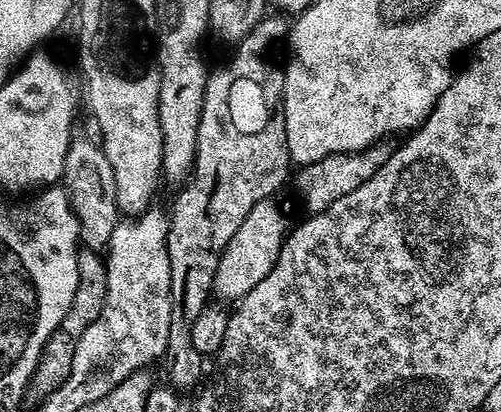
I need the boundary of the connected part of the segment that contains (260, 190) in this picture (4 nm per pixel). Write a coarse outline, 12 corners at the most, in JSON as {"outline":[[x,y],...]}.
{"outline":[[264,16],[207,75],[167,227],[167,377],[204,380],[193,325],[245,215],[283,185],[280,56]]}

